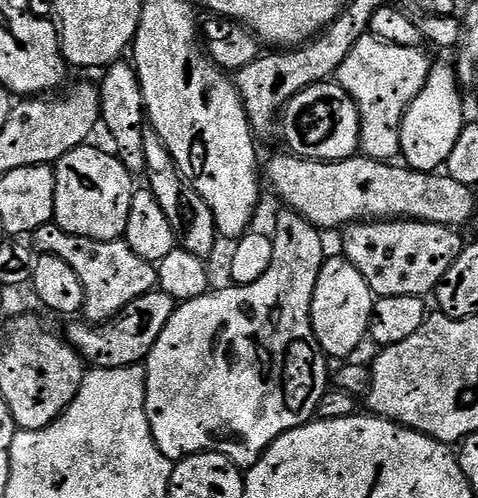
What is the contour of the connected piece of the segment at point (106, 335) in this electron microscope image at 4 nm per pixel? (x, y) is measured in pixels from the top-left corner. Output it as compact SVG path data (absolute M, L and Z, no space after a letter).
M153 290L127 304L120 315L105 320L103 324L79 322L70 325L66 339L93 368L125 368L139 364L147 361L154 342L158 342L158 334L162 334L166 322L170 322L176 305L177 301L170 294Z

